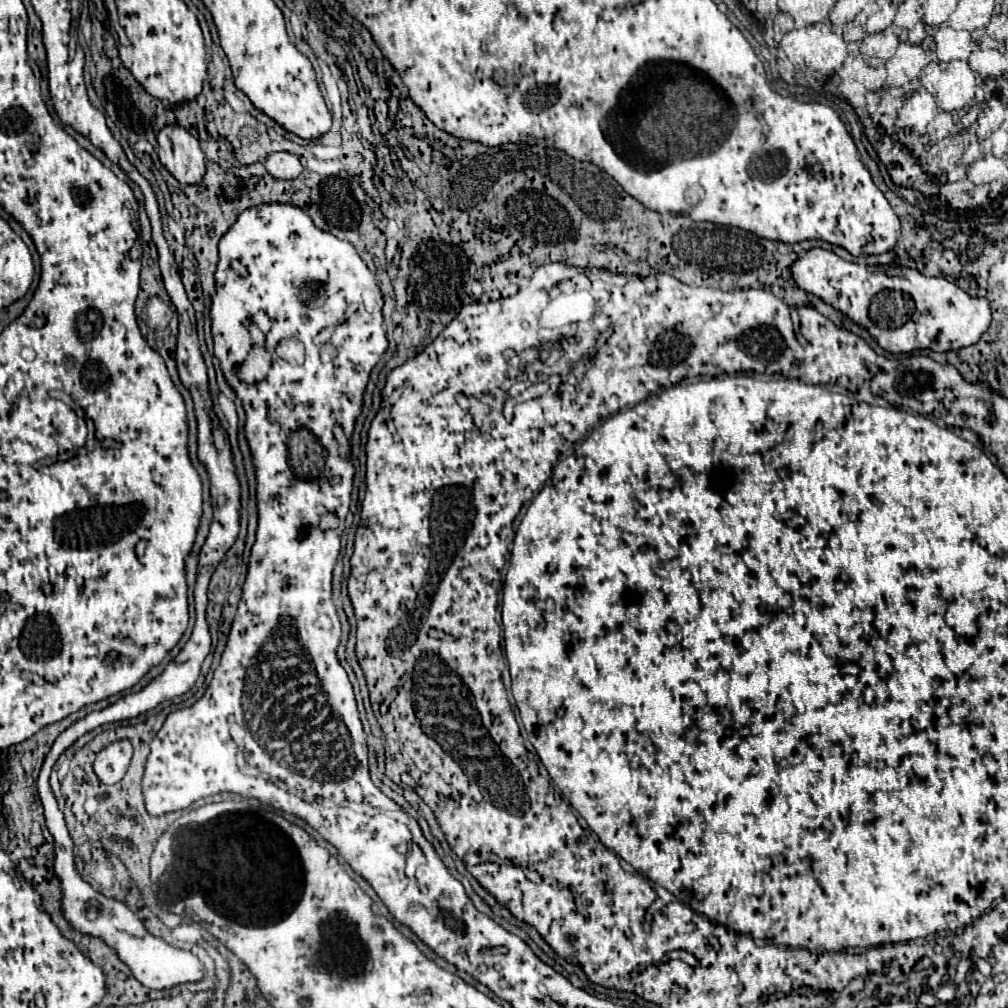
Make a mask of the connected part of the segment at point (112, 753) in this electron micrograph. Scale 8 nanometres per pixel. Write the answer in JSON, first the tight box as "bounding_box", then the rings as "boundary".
{"bounding_box":[93,739,133,785],"boundary":[[[129,739],[109,743],[105,749],[99,751],[99,755],[93,763],[93,769],[95,769],[97,777],[107,785],[113,785],[113,783],[121,781],[123,775],[127,773],[131,753],[133,753],[133,747],[131,747]]]}

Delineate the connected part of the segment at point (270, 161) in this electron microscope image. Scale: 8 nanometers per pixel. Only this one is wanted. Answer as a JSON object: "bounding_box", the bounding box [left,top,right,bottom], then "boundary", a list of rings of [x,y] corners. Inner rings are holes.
{"bounding_box":[265,151,301,179],"boundary":[[[277,151],[267,155],[265,169],[277,179],[295,179],[301,173],[301,163],[295,155],[287,151]]]}

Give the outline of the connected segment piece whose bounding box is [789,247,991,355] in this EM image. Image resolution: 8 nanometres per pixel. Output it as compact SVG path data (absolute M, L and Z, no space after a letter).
M813 247L805 251L799 259L795 259L789 267L789 273L795 285L831 307L845 313L851 321L865 327L871 337L889 353L909 353L915 349L931 349L931 351L951 351L969 347L979 341L979 337L987 331L991 323L991 309L985 299L971 297L955 283L943 277L925 277L915 269L899 267L899 265L859 265L837 257L833 251Z

